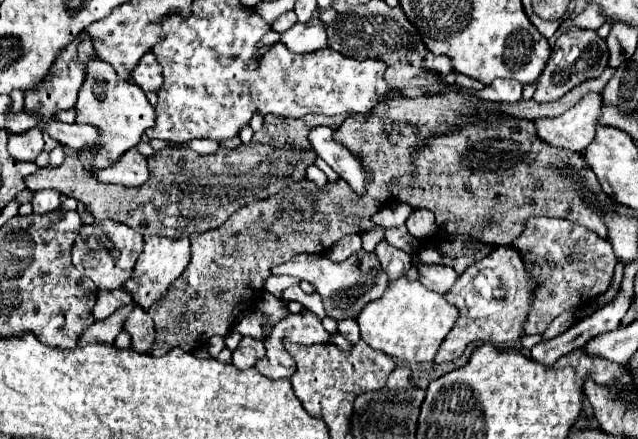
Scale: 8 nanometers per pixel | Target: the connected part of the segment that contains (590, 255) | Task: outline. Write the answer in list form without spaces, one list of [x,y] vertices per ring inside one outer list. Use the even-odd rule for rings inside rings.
[[[557,217],[529,219],[523,233],[509,245],[513,245],[513,249],[521,249],[521,257],[525,257],[525,261],[533,261],[533,273],[537,273],[537,279],[541,281],[541,289],[537,289],[537,305],[533,305],[525,319],[527,335],[543,333],[565,309],[583,307],[605,293],[617,265],[609,241],[597,237],[591,229]]]

